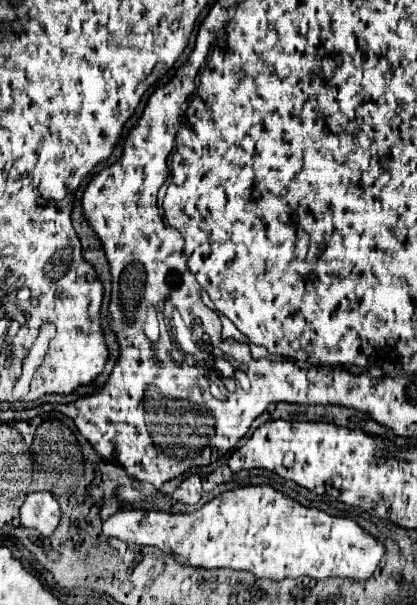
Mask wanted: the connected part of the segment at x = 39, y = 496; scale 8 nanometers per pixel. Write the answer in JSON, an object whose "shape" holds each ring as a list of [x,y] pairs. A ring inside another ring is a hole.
{"shape":[[[46,491],[30,493],[20,507],[20,521],[24,527],[32,527],[42,535],[50,535],[60,521],[58,501]]]}

